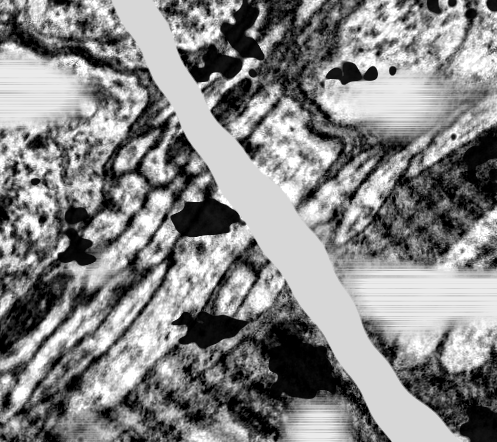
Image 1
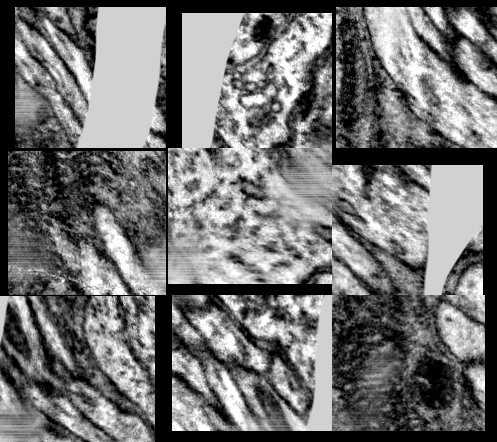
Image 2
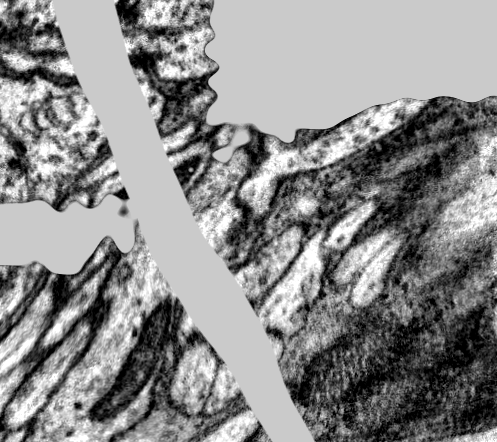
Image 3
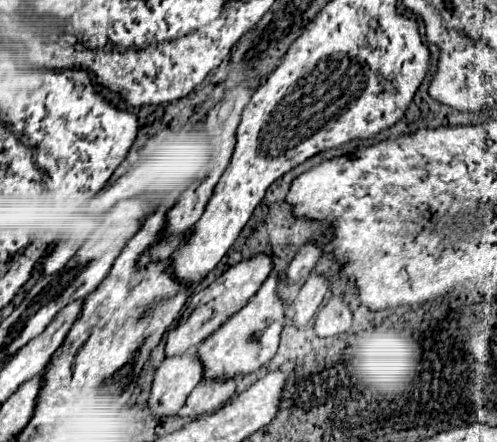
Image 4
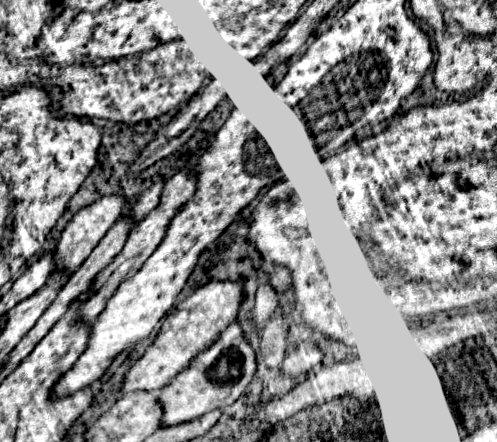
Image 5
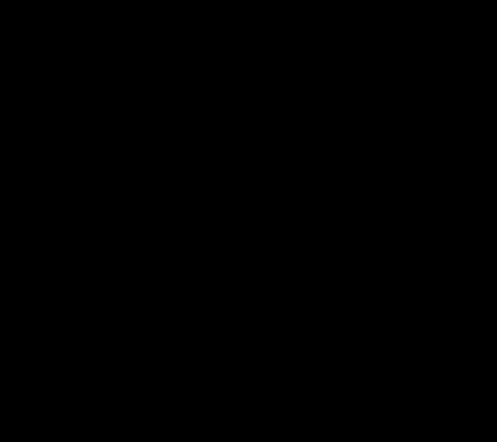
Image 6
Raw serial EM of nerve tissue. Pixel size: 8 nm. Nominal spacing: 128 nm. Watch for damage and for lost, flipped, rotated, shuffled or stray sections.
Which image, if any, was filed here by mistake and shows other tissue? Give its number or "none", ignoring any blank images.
none

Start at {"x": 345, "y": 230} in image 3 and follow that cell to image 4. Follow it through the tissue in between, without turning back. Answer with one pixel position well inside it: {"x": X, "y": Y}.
{"x": 309, "y": 255}

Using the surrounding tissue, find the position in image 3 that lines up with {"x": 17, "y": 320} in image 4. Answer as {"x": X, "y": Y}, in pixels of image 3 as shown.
{"x": 4, "y": 339}

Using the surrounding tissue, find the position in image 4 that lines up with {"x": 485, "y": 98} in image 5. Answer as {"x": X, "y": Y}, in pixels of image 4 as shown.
{"x": 481, "y": 111}

